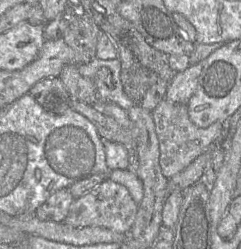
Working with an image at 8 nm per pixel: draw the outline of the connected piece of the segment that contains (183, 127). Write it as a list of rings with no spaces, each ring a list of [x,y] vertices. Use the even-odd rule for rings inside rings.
[[[163,99],[152,111],[160,148],[160,166],[163,175],[170,179],[187,168],[198,156],[209,150],[221,137],[224,124],[215,122],[207,128],[195,125],[188,114],[187,104]]]

